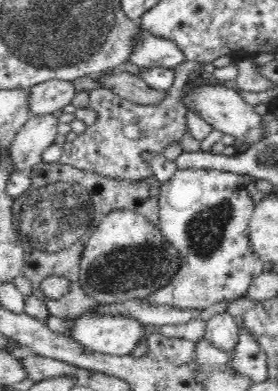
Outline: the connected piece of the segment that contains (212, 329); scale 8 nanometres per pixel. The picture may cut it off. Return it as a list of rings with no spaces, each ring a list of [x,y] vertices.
[[[227,310],[212,316],[207,320],[204,339],[224,351],[235,350],[239,339],[239,327],[234,317]]]

